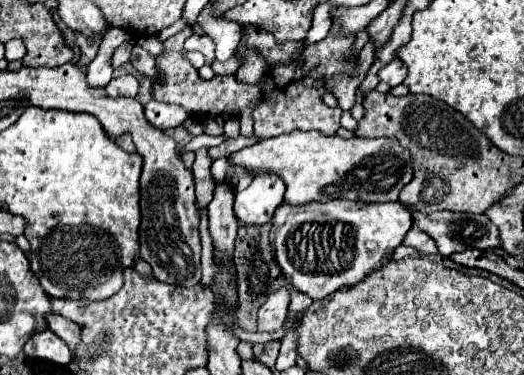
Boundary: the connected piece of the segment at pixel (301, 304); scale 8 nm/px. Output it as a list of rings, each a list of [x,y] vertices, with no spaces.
[[[291,288],[291,304],[289,304],[289,312],[291,312],[291,314],[295,314],[295,312],[299,312],[299,310],[305,310],[305,308],[309,308],[311,304],[313,304],[311,298],[307,298],[305,294],[299,294],[299,290]]]

